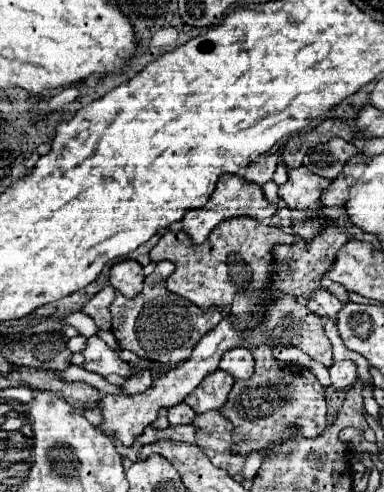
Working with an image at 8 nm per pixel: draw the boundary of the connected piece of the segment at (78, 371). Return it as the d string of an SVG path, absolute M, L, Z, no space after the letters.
M68 366L66 370L62 370L62 372L58 372L62 378L66 378L68 382L86 382L86 384L90 384L90 386L94 386L94 388L98 388L100 392L104 392L104 394L120 394L122 390L120 390L120 386L112 386L112 384L108 384L102 376L98 376L98 374L94 374L94 372L88 372L88 370L84 370L84 368L80 368L80 366Z

